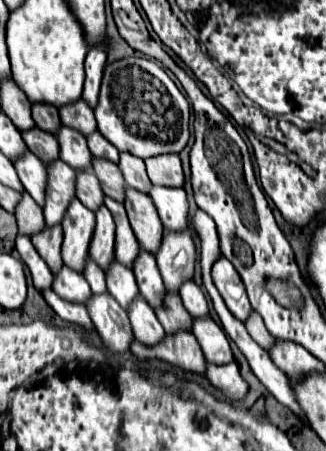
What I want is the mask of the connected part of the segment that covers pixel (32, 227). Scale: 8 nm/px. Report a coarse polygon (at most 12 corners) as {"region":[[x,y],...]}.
{"region":[[26,190],[16,206],[18,230],[44,228],[42,208]]}

